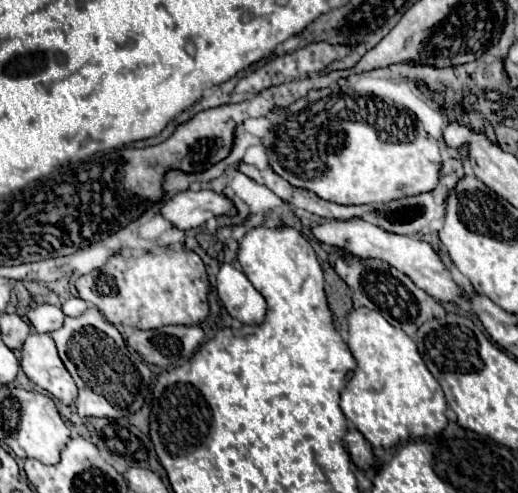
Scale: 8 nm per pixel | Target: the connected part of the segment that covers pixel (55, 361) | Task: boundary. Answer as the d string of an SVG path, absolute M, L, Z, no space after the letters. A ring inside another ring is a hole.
M31 333L21 347L21 369L49 395L71 405L77 399L77 385L57 355L55 341L47 333Z

